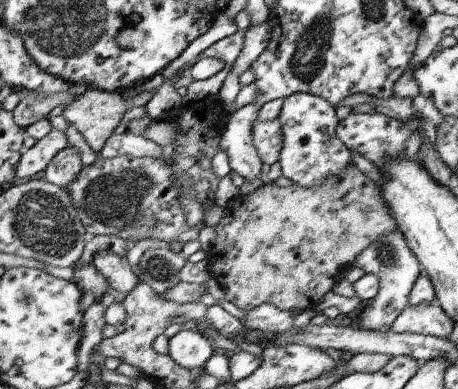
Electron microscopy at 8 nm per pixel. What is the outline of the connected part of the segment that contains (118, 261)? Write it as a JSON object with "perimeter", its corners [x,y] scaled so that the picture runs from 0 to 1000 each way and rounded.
{"perimeter":[[[242,645],[205,648],[199,676],[234,717],[255,766],[277,756],[301,728],[273,658]]]}

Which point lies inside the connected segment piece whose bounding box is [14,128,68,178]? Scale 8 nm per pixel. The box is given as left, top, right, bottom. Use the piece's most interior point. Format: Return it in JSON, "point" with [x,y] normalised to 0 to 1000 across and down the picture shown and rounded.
{"point":[79,406]}

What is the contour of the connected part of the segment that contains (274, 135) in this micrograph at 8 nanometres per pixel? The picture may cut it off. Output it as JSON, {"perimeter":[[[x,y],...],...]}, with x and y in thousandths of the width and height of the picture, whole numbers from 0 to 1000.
{"perimeter":[[[557,311],[548,332],[550,368],[570,416],[596,422],[607,409],[616,373],[616,339],[609,311]]]}

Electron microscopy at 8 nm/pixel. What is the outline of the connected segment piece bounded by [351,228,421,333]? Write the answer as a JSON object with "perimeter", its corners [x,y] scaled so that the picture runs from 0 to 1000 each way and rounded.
{"perimeter":[[[862,586],[810,620],[784,648],[766,681],[825,715],[825,743],[819,761],[803,771],[795,794],[788,794],[782,812],[775,815],[779,843],[830,856],[849,853],[856,828],[891,784],[897,738],[913,707],[919,704],[917,679],[889,638],[880,604]]]}

